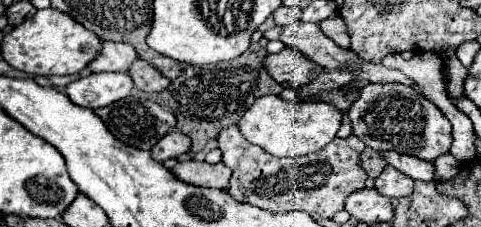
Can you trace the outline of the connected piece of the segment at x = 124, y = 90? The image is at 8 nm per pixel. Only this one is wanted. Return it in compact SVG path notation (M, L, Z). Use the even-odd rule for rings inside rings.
M102 72L102 74L84 76L84 78L68 84L64 92L72 100L72 104L96 110L96 108L108 106L116 100L130 96L132 88L134 88L134 84L128 74Z

